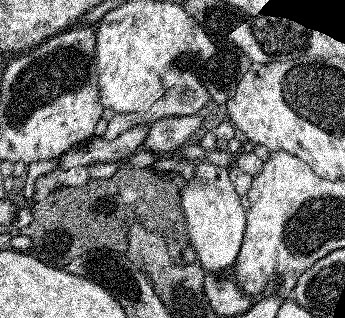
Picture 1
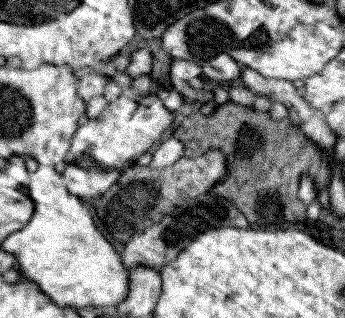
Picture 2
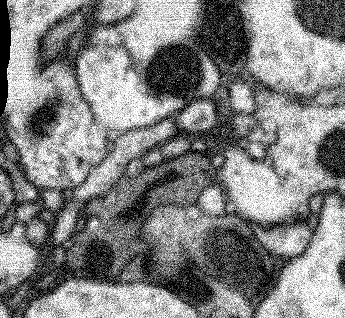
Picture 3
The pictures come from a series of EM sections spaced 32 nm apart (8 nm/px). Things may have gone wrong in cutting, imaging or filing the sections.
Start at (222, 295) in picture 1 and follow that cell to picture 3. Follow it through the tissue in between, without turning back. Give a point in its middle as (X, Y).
(286, 241)

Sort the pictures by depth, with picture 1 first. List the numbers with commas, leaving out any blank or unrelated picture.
1, 2, 3

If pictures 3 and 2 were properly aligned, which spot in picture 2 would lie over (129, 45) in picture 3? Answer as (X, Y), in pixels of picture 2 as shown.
(292, 21)

